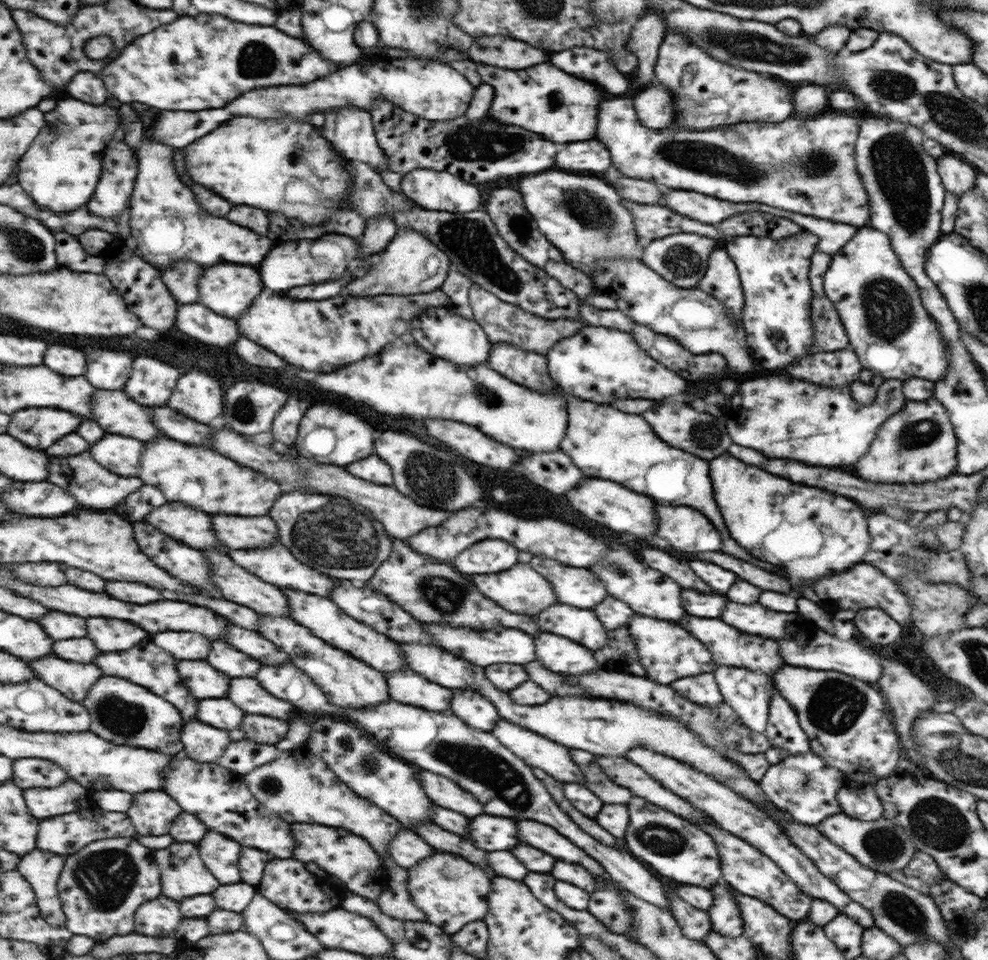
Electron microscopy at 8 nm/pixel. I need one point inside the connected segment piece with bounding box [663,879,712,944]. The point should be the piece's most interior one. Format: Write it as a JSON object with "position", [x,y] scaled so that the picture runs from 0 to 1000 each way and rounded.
{"position":[704,961]}

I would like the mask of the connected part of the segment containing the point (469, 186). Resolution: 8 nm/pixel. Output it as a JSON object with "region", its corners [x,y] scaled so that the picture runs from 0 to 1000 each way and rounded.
{"region":[[[427,175],[417,177],[408,182],[405,193],[409,202],[417,207],[417,210],[431,219],[473,222],[484,219],[484,215],[488,213],[488,202],[482,196],[482,192],[470,190],[470,186],[452,178],[445,179]]]}

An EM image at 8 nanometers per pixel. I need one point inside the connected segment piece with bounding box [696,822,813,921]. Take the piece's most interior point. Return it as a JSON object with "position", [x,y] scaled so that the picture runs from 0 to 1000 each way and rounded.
{"position":[757,907]}

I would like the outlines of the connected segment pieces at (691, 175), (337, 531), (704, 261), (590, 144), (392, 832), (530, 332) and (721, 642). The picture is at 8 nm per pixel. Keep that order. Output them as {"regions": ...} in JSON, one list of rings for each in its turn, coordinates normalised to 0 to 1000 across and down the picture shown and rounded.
{"regions":[[[[640,102],[619,104],[615,110],[607,113],[607,117],[611,119],[611,123],[607,123],[607,146],[619,158],[619,171],[632,184],[662,189],[672,196],[704,199],[741,210],[771,210],[775,215],[785,215],[842,231],[864,233],[868,238],[878,235],[877,231],[881,228],[880,204],[870,188],[865,165],[870,125],[864,121],[836,117],[814,124],[800,121],[785,129],[752,127],[745,128],[745,131],[729,130],[711,135],[656,132],[646,125]]],[[[288,513],[279,521],[273,536],[281,543],[285,565],[304,581],[306,585],[312,585],[312,590],[320,590],[320,594],[328,594],[338,602],[352,603],[356,606],[368,607],[366,604],[374,604],[383,596],[385,588],[395,579],[395,560],[392,552],[381,542],[368,527],[336,515],[313,515],[304,513]]],[[[689,243],[665,249],[652,260],[651,275],[666,283],[670,291],[693,301],[706,299],[716,284],[719,267],[728,257],[725,250],[703,243]]],[[[607,146],[579,148],[573,150],[567,160],[563,160],[563,175],[581,177],[581,179],[607,179],[617,175],[617,158]]],[[[310,774],[296,782],[288,782],[277,795],[263,798],[247,810],[267,840],[275,842],[281,848],[287,848],[287,852],[291,852],[294,856],[322,856],[340,863],[350,860],[360,871],[372,876],[386,895],[395,893],[393,879],[395,875],[399,875],[403,865],[408,864],[406,856],[393,846],[389,846],[374,833],[361,829],[328,793],[327,788],[317,784]]],[[[479,295],[475,300],[475,317],[480,325],[480,332],[489,344],[498,358],[518,357],[532,366],[543,366],[545,369],[553,370],[567,354],[578,351],[587,343],[591,342],[591,334],[579,333],[577,331],[552,332],[532,324],[528,320],[509,315],[503,307],[490,302],[486,297]]],[[[690,644],[686,646],[688,652],[696,652],[696,656],[700,656],[700,660],[704,660],[704,665],[709,665],[709,669],[717,669],[717,673],[721,673],[721,681],[725,681],[725,690],[728,694],[749,694],[751,696],[759,696],[759,698],[769,698],[769,700],[785,700],[794,694],[789,679],[787,679],[787,669],[783,667],[775,667],[771,663],[755,663],[753,658],[737,652],[731,646],[721,646],[721,644]]]]}

